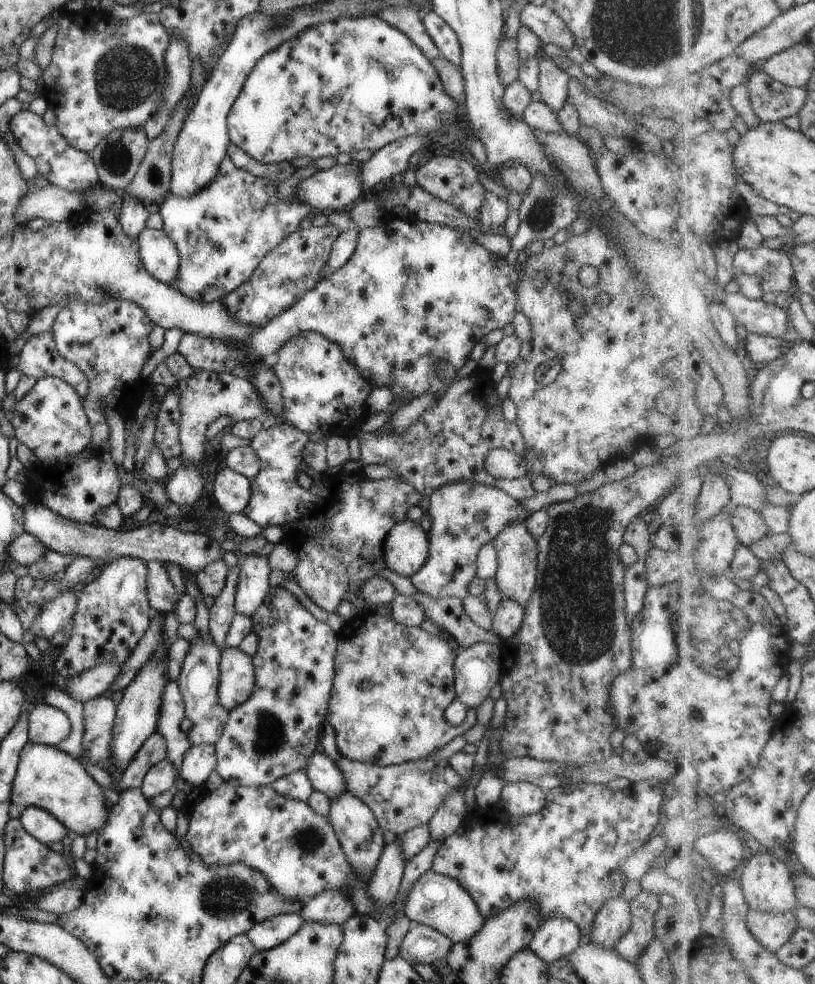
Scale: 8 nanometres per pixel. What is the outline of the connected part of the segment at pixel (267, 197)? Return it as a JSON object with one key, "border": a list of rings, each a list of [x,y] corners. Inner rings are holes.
{"border":[[[225,155],[211,182],[189,198],[180,199],[167,193],[159,202],[157,214],[161,217],[161,230],[174,242],[179,255],[179,268],[169,286],[192,301],[210,303],[219,301],[228,292],[245,282],[259,261],[286,235],[298,228],[299,221],[311,210],[294,201],[278,202],[275,181],[269,181],[237,168]]]}

